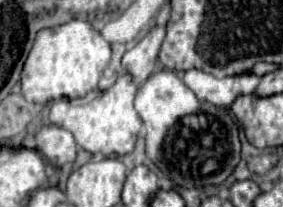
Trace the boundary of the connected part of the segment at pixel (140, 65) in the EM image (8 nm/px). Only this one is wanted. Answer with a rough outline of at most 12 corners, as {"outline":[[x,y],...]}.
{"outline":[[152,28],[122,58],[124,70],[144,84],[152,74],[164,28]]}

